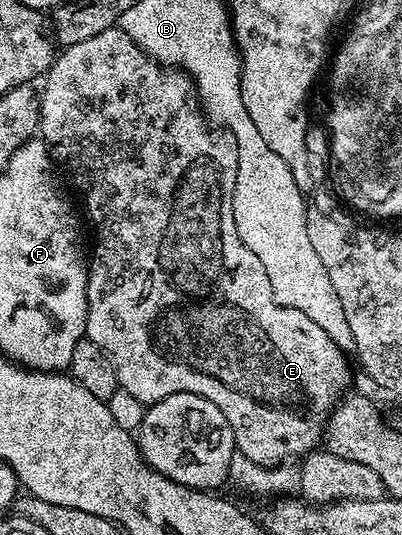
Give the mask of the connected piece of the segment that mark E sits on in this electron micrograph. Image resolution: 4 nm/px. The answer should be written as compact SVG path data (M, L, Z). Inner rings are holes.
M118 26L102 30L102 34L94 34L94 38L67 45L43 77L44 89L41 87L38 92L39 135L47 144L53 161L72 175L72 184L85 196L88 216L96 227L96 241L93 244L91 241L88 260L88 313L84 334L87 340L94 342L94 346L102 346L102 350L106 350L110 362L114 362L120 387L126 390L126 394L134 394L134 398L145 406L170 398L170 394L198 394L222 410L222 418L232 430L234 448L239 455L262 466L279 466L289 463L293 459L291 456L303 458L321 447L328 417L345 395L344 384L351 382L352 368L348 365L349 357L330 338L330 334L318 326L318 322L306 318L302 310L282 306L274 298L266 266L262 266L254 250L244 245L234 222L232 195L238 178L238 142L226 130L217 131L217 136L211 132L213 129L202 115L193 89L183 82L171 67L146 55L134 38Z

